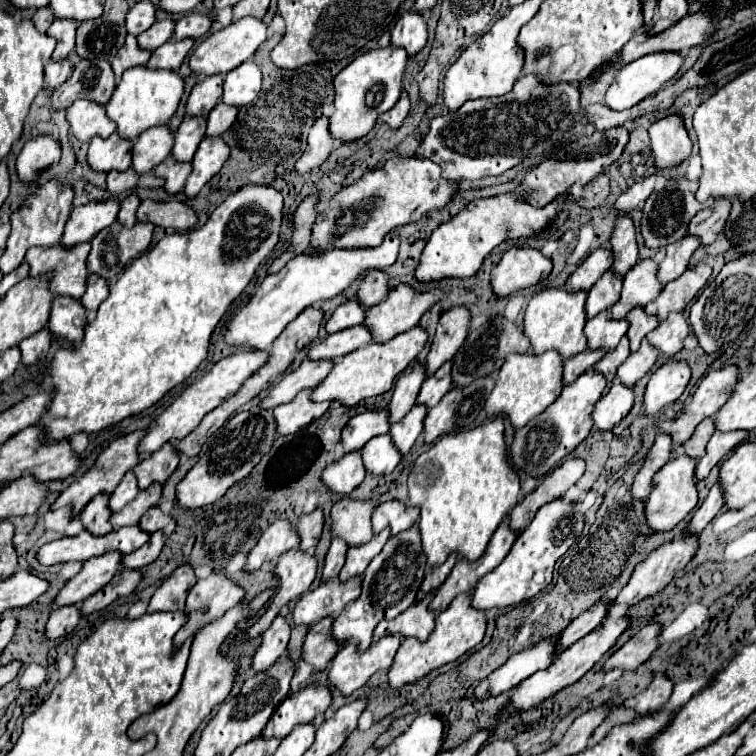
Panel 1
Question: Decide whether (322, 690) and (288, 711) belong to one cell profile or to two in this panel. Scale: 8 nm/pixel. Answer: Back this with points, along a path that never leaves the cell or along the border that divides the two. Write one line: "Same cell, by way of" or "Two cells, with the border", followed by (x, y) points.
Same cell, by way of (299, 704), (295, 712)

